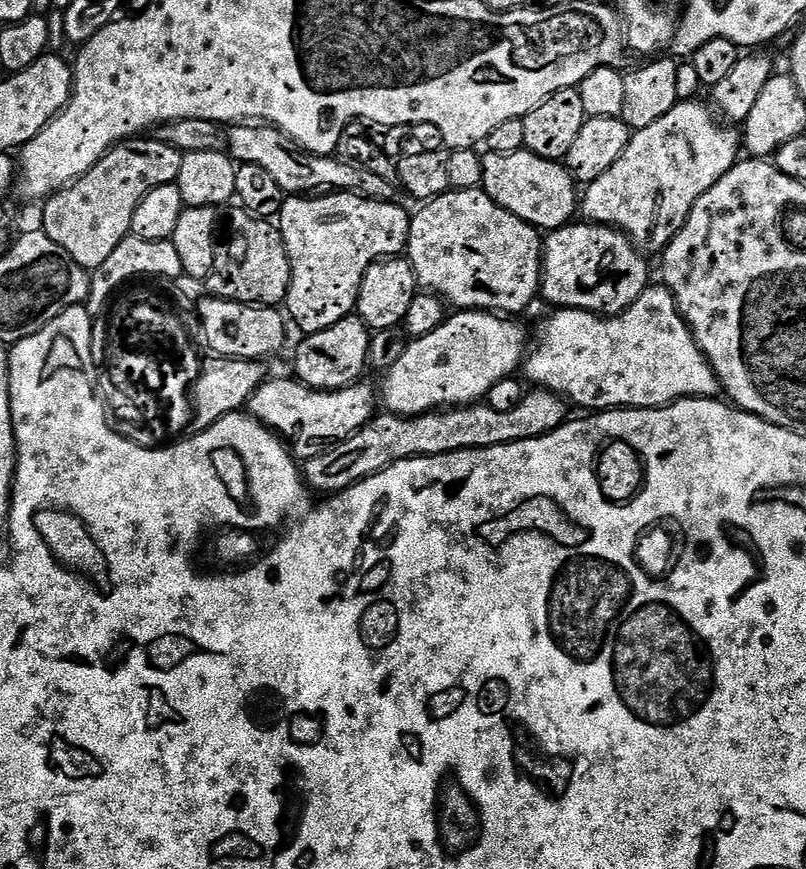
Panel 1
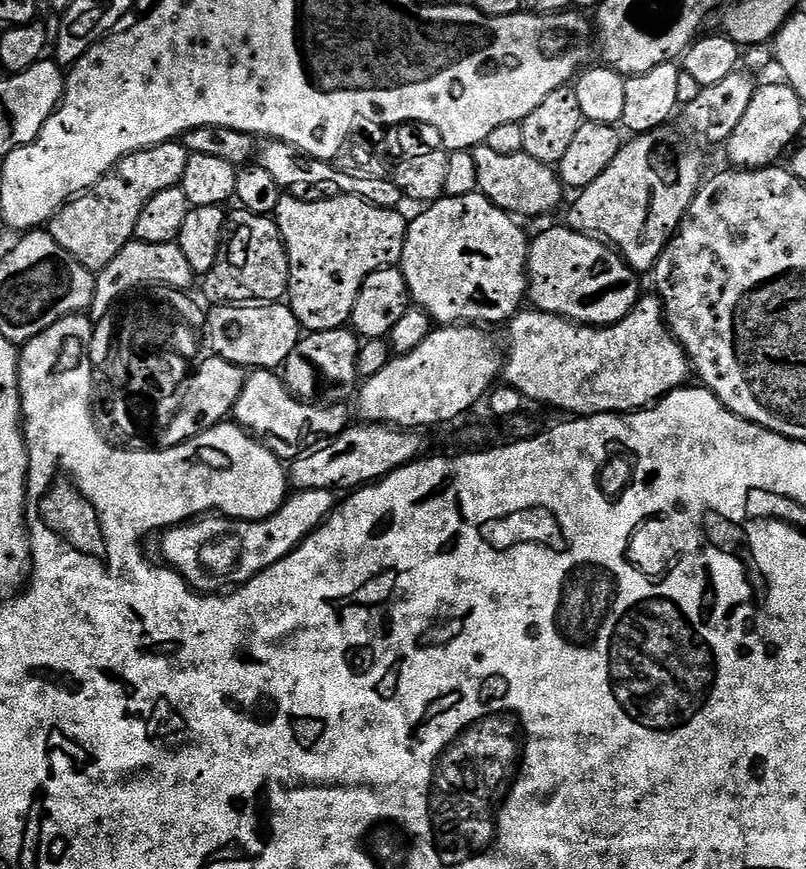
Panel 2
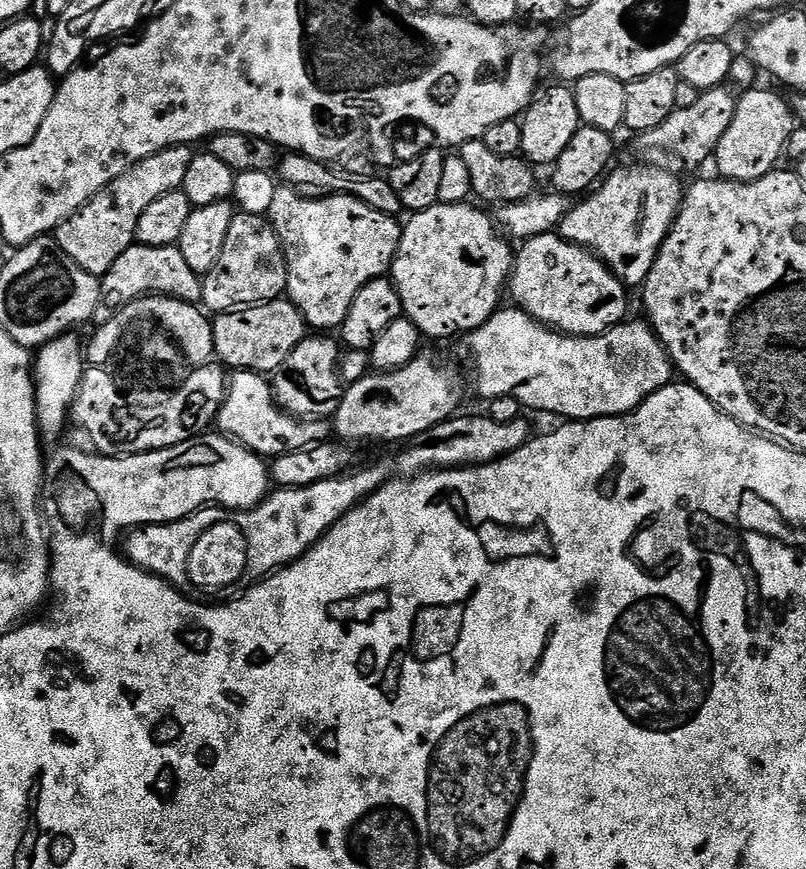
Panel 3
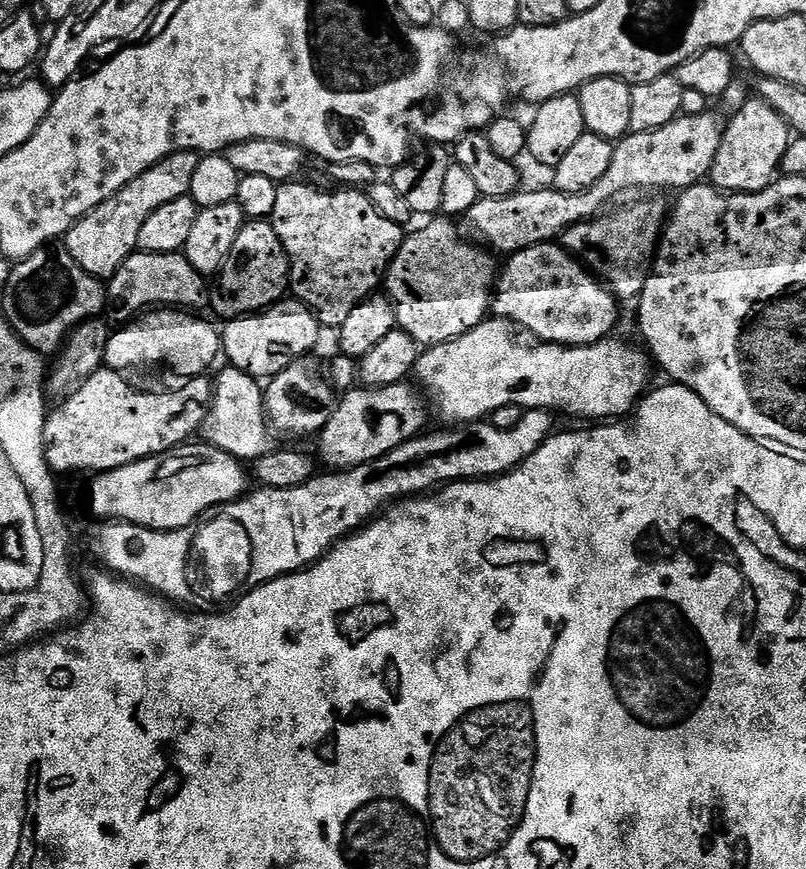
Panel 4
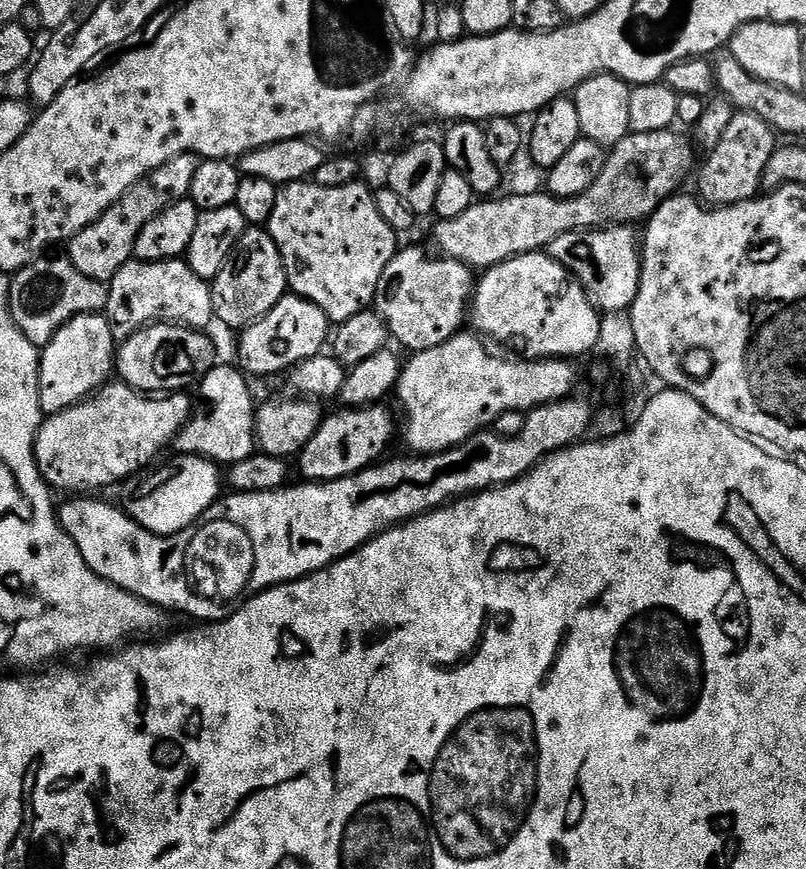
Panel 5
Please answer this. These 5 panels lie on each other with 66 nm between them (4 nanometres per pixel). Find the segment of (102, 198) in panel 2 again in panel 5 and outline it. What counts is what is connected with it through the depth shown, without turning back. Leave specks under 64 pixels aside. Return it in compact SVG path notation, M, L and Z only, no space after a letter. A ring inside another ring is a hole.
M187 152L158 166L150 177L151 182L141 182L126 190L122 198L118 198L118 202L110 206L110 210L106 210L93 224L86 226L77 236L67 241L67 259L71 260L81 274L86 274L86 278L111 282L114 274L118 274L118 270L133 259L134 242L138 234L142 234L142 226L146 226L150 218L154 218L162 208L169 208L174 201L189 199L194 174L198 174L200 161L201 157L196 153ZM152 182L156 183L156 188L148 184Z

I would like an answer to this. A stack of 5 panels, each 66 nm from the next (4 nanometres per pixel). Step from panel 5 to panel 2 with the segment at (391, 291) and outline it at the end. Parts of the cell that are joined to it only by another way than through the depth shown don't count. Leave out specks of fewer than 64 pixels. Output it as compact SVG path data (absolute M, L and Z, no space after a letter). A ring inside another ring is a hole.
M479 190L466 194L465 196L444 196L441 199L432 201L423 209L421 216L411 217L406 242L402 250L402 258L399 262L399 269L405 276L406 286L411 296L411 303L415 307L428 313L429 317L437 325L451 326L453 324L470 324L473 326L489 326L488 324L500 324L512 319L517 312L521 311L528 294L528 250L530 247L530 236L520 229L521 221L513 216L511 212L504 212L490 198L486 198Z

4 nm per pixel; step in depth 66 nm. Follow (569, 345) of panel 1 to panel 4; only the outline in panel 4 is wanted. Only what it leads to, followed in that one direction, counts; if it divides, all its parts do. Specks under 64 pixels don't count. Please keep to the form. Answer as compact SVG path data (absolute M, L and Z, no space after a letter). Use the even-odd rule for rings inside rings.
M485 318L478 326L474 326L474 330L470 330L466 334L462 334L458 338L454 338L450 342L442 342L441 344L433 344L425 347L420 353L420 357L416 359L416 367L414 369L415 379L418 381L419 387L426 393L427 399L436 407L436 412L445 421L448 426L459 426L461 424L470 424L473 422L483 421L485 418L491 417L494 410L498 410L502 406L518 406L525 410L534 408L543 408L551 410L553 413L565 412L568 416L581 416L584 422L604 422L609 418L624 418L629 415L639 405L642 397L645 395L646 389L649 387L648 375L654 372L653 365L650 363L650 356L643 347L631 348L624 340L616 340L617 338L605 338L596 344L583 344L580 348L569 348L566 344L546 344L543 342L528 342L532 344L519 344L516 341L518 335L517 329L511 320L501 320L499 318Z

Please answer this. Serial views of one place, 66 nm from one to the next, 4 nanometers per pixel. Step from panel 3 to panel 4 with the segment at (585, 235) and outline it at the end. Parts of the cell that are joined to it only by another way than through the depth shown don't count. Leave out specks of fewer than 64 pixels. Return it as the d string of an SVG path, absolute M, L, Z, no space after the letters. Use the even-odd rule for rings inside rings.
M636 200L617 212L611 212L570 226L558 240L571 256L575 256L601 281L607 282L621 301L635 301L644 289L650 265L656 255L666 223L666 208L664 212L664 204L660 200Z

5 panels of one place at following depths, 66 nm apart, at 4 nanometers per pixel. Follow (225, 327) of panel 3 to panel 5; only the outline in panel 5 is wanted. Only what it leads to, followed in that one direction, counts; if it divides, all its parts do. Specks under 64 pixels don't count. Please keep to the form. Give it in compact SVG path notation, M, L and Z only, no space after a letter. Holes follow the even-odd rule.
M295 294L283 296L278 306L270 310L270 314L256 320L239 333L239 363L243 371L253 377L276 376L284 371L287 373L303 360L314 358L325 351L330 340L328 328L330 329L330 321L327 314L314 302L304 300Z

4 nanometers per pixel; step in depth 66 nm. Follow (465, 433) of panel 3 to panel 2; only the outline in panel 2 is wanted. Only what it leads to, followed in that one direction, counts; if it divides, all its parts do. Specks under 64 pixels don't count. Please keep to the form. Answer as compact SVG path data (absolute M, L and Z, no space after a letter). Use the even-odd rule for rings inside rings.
M329 490L297 491L264 520L234 520L231 516L208 514L169 528L160 544L163 563L201 594L220 594L248 584L259 572L286 558L327 520L338 503L332 496Z

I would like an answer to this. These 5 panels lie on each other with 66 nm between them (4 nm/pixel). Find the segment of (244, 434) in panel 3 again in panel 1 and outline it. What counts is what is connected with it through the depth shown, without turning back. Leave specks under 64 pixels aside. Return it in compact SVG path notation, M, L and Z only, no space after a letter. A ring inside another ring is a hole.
M289 378L289 380L272 380L265 379L264 385L252 395L246 408L251 415L255 416L261 424L271 428L277 436L283 438L289 445L295 444L312 444L315 440L324 440L320 442L335 442L350 438L362 426L366 426L372 421L372 417L378 412L378 396L372 393L372 388L365 382L351 384L349 388L339 388L333 392L319 392L317 388L307 388L298 379Z

